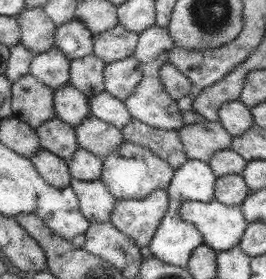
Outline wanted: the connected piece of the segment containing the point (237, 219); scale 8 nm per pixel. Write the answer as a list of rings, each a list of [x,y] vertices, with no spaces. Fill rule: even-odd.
[[[213,199],[209,203],[189,201],[182,204],[181,217],[201,232],[204,245],[215,252],[229,251],[237,246],[248,223],[239,204],[221,204]]]

